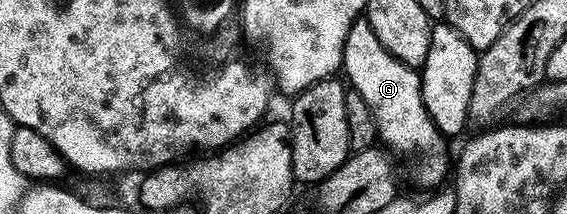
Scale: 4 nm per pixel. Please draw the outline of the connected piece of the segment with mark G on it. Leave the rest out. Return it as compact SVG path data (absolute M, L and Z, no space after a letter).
M365 19L352 23L344 39L340 69L343 74L346 72L345 80L349 88L353 92L355 89L362 96L363 103L370 108L370 113L378 124L378 133L382 136L381 144L395 154L403 153L406 157L414 157L411 179L420 188L426 189L422 191L437 190L441 186L438 184L445 177L447 180L452 161L451 158L450 161L446 158L447 138L436 128L422 102L422 79L419 70L400 63L400 59L391 55L380 43L380 39L376 39L376 31L372 31Z

